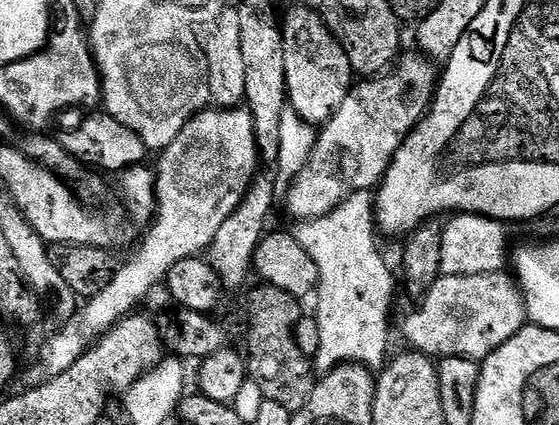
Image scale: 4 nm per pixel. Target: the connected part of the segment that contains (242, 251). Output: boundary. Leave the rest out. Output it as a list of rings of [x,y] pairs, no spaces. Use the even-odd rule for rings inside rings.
[[[264,174],[257,175],[238,210],[234,210],[234,214],[230,214],[226,222],[222,222],[218,234],[214,234],[214,242],[206,250],[208,265],[216,271],[225,289],[240,288],[247,282],[248,275],[253,275],[256,251],[260,249],[260,241],[266,235],[264,223],[267,222],[268,215],[276,204],[277,181],[273,180]]]

